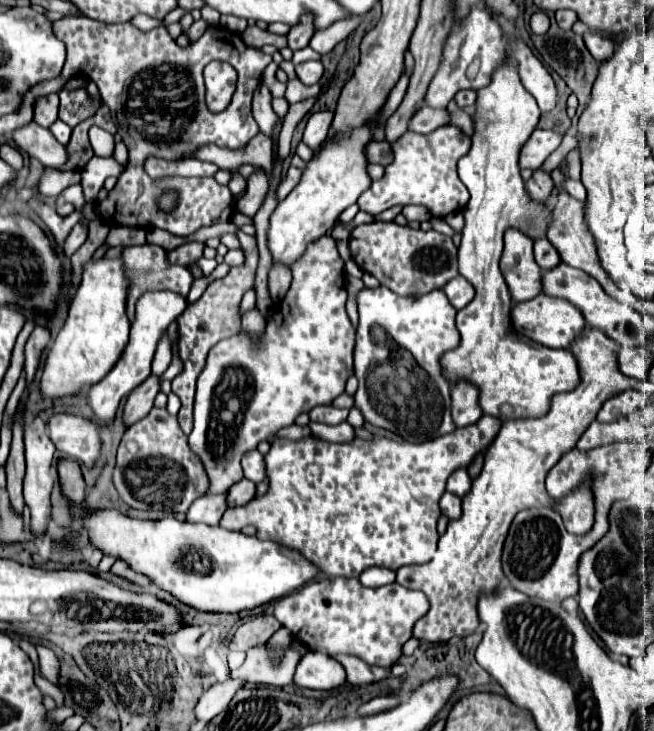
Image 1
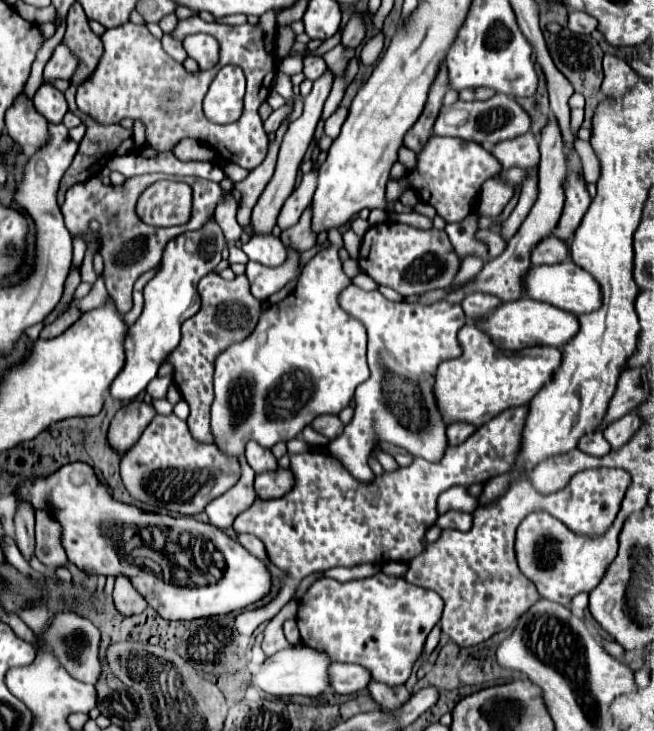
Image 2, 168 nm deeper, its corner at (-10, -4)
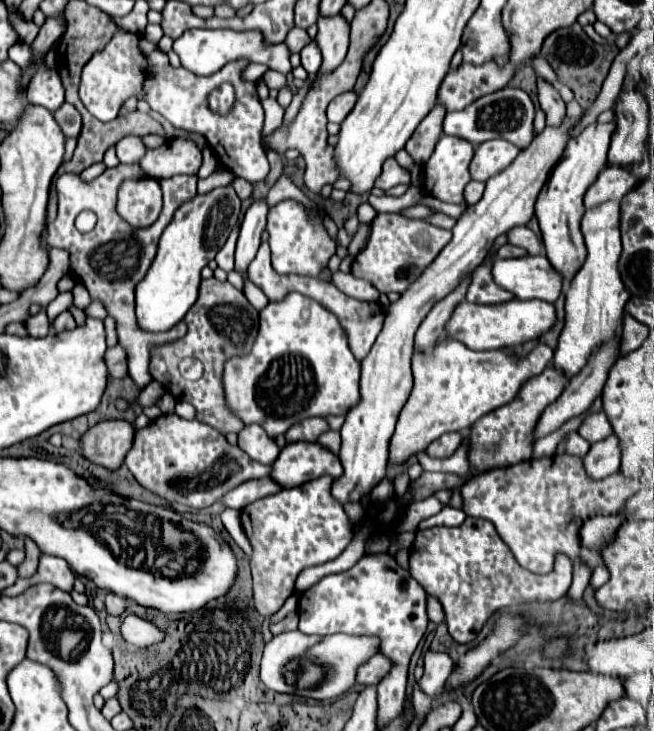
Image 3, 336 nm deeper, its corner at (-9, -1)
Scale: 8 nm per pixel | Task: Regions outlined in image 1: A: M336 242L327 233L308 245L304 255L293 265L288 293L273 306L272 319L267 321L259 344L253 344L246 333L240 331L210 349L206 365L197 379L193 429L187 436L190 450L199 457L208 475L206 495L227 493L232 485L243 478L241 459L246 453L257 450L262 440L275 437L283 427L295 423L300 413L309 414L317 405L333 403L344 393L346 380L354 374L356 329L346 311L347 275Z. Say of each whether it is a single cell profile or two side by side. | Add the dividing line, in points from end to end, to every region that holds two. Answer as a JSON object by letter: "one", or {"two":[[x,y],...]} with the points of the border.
{"A":"one"}

